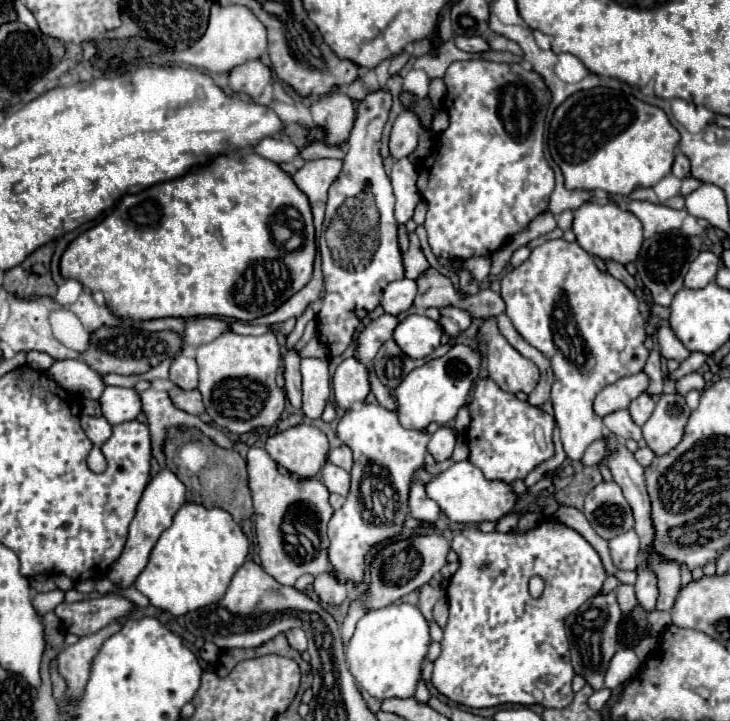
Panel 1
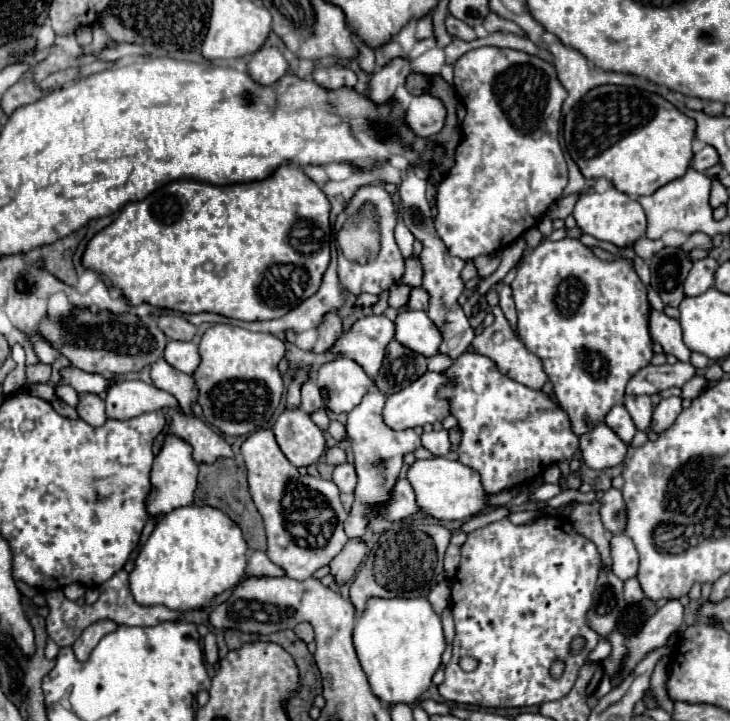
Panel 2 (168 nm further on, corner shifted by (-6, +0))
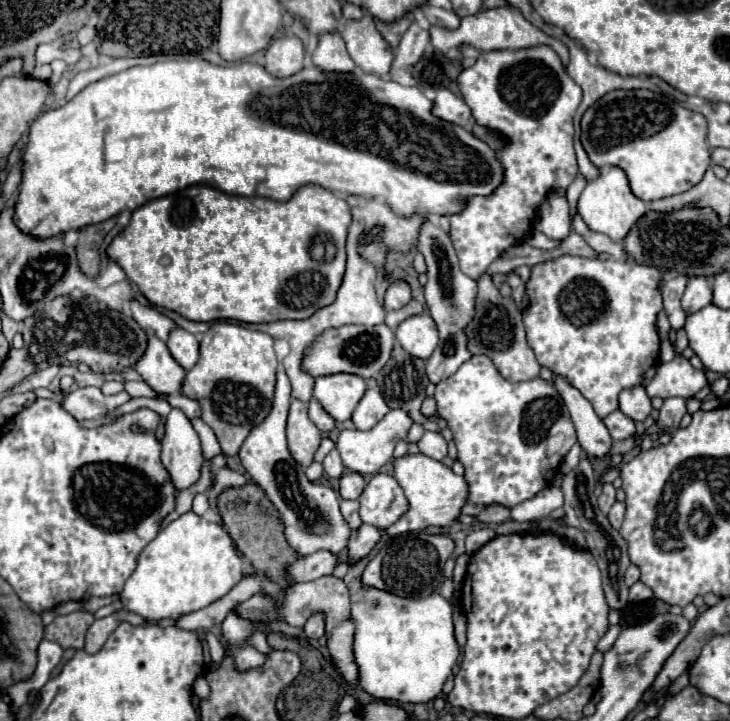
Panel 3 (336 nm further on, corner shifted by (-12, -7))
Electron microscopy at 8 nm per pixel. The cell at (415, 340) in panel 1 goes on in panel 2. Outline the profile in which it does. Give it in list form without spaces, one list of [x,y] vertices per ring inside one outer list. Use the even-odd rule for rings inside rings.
[[[400,310],[396,318],[396,340],[402,346],[430,358],[442,344],[442,332],[434,326],[426,312]]]

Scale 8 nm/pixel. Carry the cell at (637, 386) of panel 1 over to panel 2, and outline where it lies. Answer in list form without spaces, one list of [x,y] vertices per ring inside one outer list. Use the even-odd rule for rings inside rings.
[[[676,362],[674,366],[662,364],[662,366],[646,366],[642,368],[626,386],[626,394],[658,394],[672,386],[684,386],[692,376],[696,374],[696,368],[690,362]]]

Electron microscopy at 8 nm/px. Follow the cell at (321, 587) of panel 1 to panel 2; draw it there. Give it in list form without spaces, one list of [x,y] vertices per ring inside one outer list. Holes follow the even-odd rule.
[[[348,540],[342,552],[330,562],[330,574],[334,576],[336,584],[342,586],[354,578],[360,564],[366,558],[366,544],[364,540]]]

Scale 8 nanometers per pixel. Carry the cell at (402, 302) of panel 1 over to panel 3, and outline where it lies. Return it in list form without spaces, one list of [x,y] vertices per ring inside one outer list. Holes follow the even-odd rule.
[[[394,281],[394,283],[390,283],[390,287],[386,289],[384,309],[386,309],[386,311],[400,309],[400,307],[404,307],[410,299],[412,299],[412,289],[410,289],[410,285],[408,285],[406,281]]]

